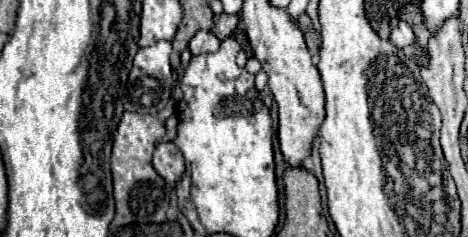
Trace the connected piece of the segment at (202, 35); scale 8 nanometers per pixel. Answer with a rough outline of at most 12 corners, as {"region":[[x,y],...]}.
{"region":[[198,31],[190,41],[192,55],[214,53],[220,41],[210,31]]}

